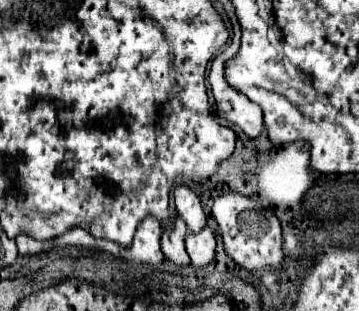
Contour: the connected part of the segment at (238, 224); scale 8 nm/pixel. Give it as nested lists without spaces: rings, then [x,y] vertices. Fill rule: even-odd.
[[[229,192],[213,202],[213,216],[219,224],[221,238],[225,252],[233,258],[241,268],[247,270],[261,270],[265,266],[279,266],[283,260],[283,238],[281,238],[281,224],[273,212],[263,208],[249,196],[239,192]]]

